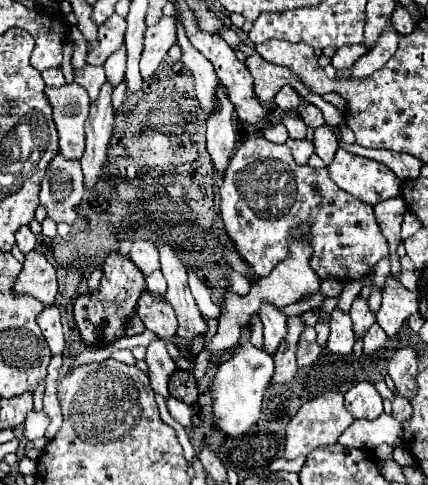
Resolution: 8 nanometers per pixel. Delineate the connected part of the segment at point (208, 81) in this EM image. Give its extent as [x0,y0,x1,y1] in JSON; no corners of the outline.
[177,22,219,116]

